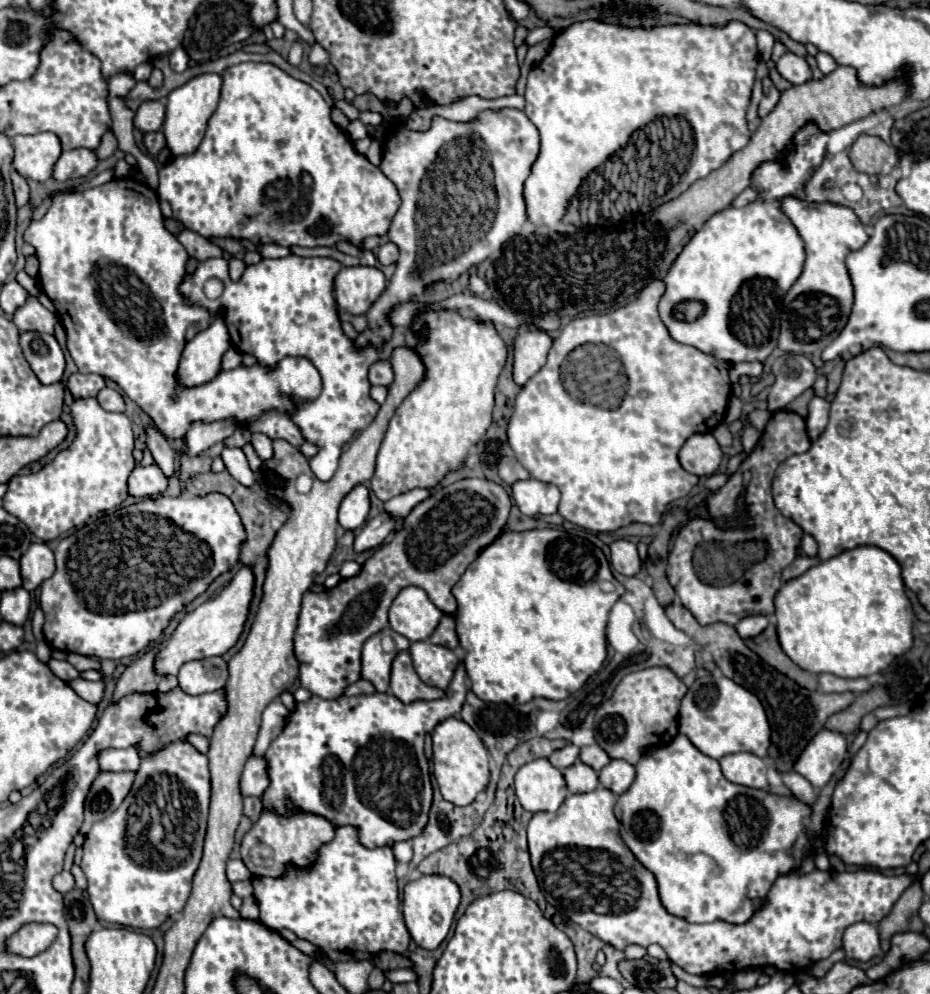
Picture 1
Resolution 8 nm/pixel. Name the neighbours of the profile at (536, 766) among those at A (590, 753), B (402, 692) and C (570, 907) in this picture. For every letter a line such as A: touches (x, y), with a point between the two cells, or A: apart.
A: apart
B: apart
C: touches (552, 811)

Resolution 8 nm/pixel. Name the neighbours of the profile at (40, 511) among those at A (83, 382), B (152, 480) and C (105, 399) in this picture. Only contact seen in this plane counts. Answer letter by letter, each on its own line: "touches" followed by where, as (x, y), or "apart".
A: touches (85, 397)
B: touches (127, 479)
C: touches (107, 409)

